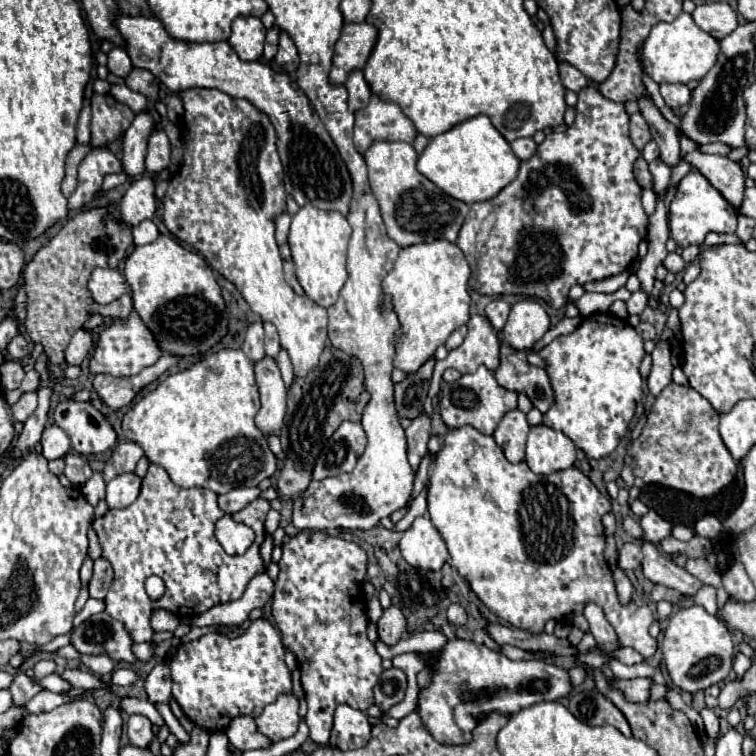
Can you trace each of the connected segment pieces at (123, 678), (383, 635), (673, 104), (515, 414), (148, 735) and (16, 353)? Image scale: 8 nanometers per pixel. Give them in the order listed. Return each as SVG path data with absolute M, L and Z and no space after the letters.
M116 669L111 676L111 685L126 686L133 684L138 679L138 674L132 669Z
M390 606L378 620L378 636L386 644L396 644L406 634L406 618L400 608Z
M662 84L660 94L672 110L678 110L690 102L690 90L686 84Z
M510 410L500 420L500 424L494 432L496 444L502 448L504 456L512 464L518 464L524 460L524 446L526 446L528 430L530 430L530 426L526 422L526 414L520 410Z
M132 714L128 720L128 740L136 748L146 748L154 740L152 732L152 722L146 716Z
M18 334L16 338L12 338L10 340L10 344L8 344L8 354L12 356L12 358L16 358L16 360L24 360L26 356L28 356L28 342L24 340L24 336L22 334Z

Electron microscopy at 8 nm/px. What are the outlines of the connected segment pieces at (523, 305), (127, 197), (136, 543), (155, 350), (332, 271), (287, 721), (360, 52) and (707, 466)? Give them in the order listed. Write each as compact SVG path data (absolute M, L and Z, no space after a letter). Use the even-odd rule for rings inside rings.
M520 300L512 306L502 338L514 350L530 350L550 328L550 318L536 300Z
M140 176L128 186L120 202L120 224L134 228L142 220L154 216L156 212L154 188L156 188L154 176Z
M150 464L136 502L122 510L108 510L92 524L100 538L102 556L114 568L114 580L106 596L106 612L122 622L126 632L130 632L130 638L140 644L148 642L154 634L150 616L156 608L170 610L178 618L190 620L208 612L216 604L238 600L248 582L264 572L260 544L264 540L264 520L268 510L268 500L258 498L232 514L232 520L242 522L256 532L256 540L246 554L230 556L214 536L214 524L224 516L218 508L216 494L206 488L184 490L170 480L162 466ZM152 574L160 576L166 584L166 594L158 602L152 602L144 590L144 582Z
M130 312L128 318L112 318L110 324L106 324L96 340L94 354L90 358L88 370L90 374L112 374L112 376L136 376L142 372L142 368L156 364L156 360L162 356L162 350L158 348L158 342L154 340L152 332L142 324L142 318L138 312Z
M306 204L292 216L288 246L296 266L296 278L306 296L324 308L330 308L338 300L338 292L346 282L346 248L350 234L352 228L340 212L324 212L312 204Z
M280 694L278 700L274 704L268 704L256 718L258 732L270 738L270 742L294 736L298 730L298 722L298 698L292 694Z
M368 22L344 24L340 38L334 46L330 84L344 84L354 68L364 68L374 44L378 30Z
M670 382L648 412L642 434L632 440L626 466L646 484L662 484L684 490L696 498L710 498L730 484L736 476L736 462L718 434L718 412L690 386Z

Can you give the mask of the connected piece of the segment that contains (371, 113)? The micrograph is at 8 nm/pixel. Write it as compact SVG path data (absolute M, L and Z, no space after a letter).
M372 96L368 106L358 110L354 116L354 146L360 156L364 156L366 148L374 142L414 142L418 134L414 124L396 104L384 102L378 96Z

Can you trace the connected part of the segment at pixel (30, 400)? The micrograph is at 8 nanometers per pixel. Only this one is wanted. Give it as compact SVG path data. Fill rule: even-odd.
M24 392L20 396L20 400L12 406L12 412L14 412L14 420L16 422L24 422L38 406L38 396L36 392Z

